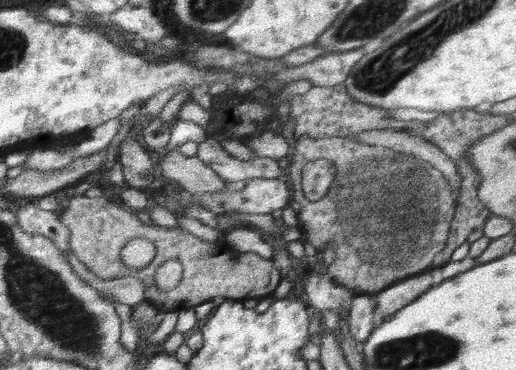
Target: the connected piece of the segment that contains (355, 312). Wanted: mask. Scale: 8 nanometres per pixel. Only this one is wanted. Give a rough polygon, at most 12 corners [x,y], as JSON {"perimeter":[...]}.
{"perimeter":[[356,294],[348,326],[357,348],[377,325],[374,295]]}

